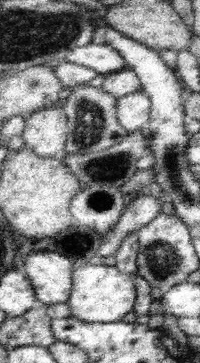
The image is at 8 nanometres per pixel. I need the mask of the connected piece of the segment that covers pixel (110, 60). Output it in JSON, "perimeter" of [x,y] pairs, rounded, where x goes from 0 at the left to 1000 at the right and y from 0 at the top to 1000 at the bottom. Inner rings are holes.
{"perimeter":[[[445,118],[350,132],[325,165],[335,174],[425,182],[495,207],[545,207],[630,187],[615,154],[545,121]]]}

